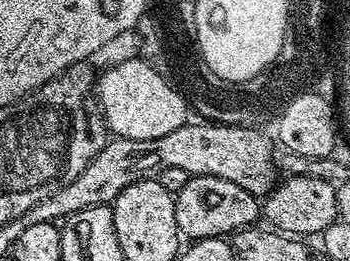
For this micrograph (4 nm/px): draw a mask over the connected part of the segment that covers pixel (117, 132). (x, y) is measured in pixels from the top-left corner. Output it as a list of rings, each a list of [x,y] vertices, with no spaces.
[[[121,65],[121,68],[109,73],[101,83],[101,98],[101,115],[105,118],[106,130],[114,138],[136,141],[159,139],[163,135],[171,135],[171,131],[184,125],[181,101],[178,101],[173,90],[169,89],[152,69],[146,69],[145,65]]]

